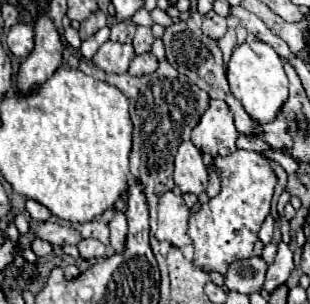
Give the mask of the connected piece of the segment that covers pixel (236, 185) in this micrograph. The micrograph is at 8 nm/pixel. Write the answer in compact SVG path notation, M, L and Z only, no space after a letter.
M235 150L225 158L215 158L215 164L221 172L221 192L203 204L199 212L191 214L187 234L195 248L193 264L205 272L217 270L225 274L231 262L253 256L253 244L259 240L257 232L271 210L277 178L271 172L269 162L259 152Z

